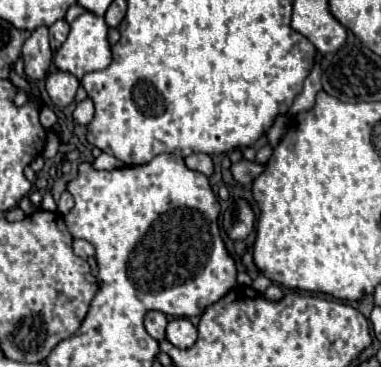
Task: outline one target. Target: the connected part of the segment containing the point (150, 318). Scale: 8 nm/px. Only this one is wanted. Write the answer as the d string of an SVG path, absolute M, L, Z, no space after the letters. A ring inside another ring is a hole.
M151 310L145 314L145 330L157 340L163 342L165 340L165 326L167 326L167 316L163 312Z

